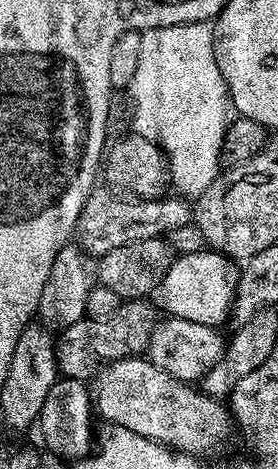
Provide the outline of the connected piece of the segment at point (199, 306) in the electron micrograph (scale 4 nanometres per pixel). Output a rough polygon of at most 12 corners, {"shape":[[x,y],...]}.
{"shape":[[178,254],[154,291],[167,317],[222,326],[240,266]]}

